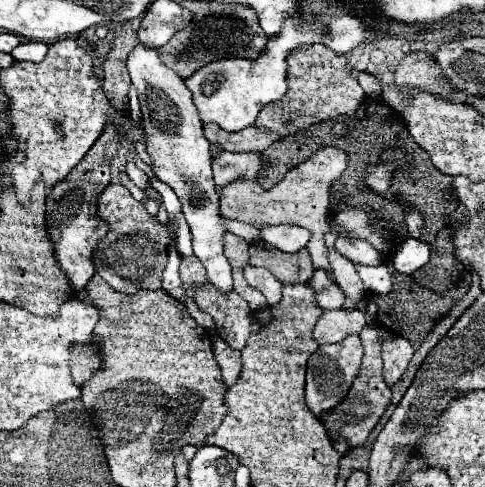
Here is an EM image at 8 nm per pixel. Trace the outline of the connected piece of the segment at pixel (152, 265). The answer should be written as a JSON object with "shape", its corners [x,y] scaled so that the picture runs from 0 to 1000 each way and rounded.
{"shape":[[[225,378],[208,394],[200,415],[200,444],[225,460],[225,476],[200,497],[192,513],[196,559],[212,567],[212,575],[229,591],[254,604],[278,604],[287,595],[328,595],[348,501],[365,497],[361,456],[348,448],[340,460],[332,460],[324,444],[299,435],[295,419],[282,415],[249,378]]]}

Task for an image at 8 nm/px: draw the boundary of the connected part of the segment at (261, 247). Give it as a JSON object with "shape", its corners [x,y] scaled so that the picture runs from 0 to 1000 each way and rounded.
{"shape":[[[526,497],[513,509],[518,517],[518,542],[551,550],[575,579],[584,583],[629,583],[641,575],[641,530],[633,509],[608,517],[608,522],[588,522],[575,517],[571,509],[559,509],[546,497]]]}

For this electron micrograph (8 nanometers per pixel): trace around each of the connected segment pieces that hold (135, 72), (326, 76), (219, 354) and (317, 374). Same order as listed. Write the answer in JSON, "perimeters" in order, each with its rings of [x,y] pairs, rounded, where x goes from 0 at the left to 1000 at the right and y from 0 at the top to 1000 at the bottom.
{"perimeters":[[[[282,90],[262,119],[262,144],[270,156],[270,172],[287,193],[295,263],[307,283],[303,316],[315,324],[315,357],[365,394],[373,431],[394,468],[398,517],[419,538],[427,571],[456,600],[472,600],[480,595],[480,571],[476,546],[460,522],[460,485],[468,476],[468,464],[452,444],[452,398],[443,390],[435,357],[435,312],[419,279],[419,255],[402,230],[394,189],[381,168],[336,131],[328,107],[315,99]]],[[[649,90],[629,94],[596,115],[592,140],[592,172],[596,185],[584,205],[555,214],[534,230],[526,246],[526,263],[567,271],[579,283],[633,267],[641,251],[666,251],[695,238],[724,238],[753,201],[748,181],[740,168],[715,148],[715,119],[711,111],[691,111],[687,103]]],[[[443,694],[439,698],[439,727],[443,727],[443,739],[447,739],[452,756],[456,756],[460,789],[468,797],[476,797],[489,784],[489,768],[497,760],[497,723],[468,710],[464,698]]],[[[732,686],[715,690],[711,698],[703,698],[695,706],[658,710],[641,727],[637,747],[633,747],[637,760],[633,760],[633,784],[629,784],[629,830],[641,846],[649,846],[654,858],[682,846],[695,830],[707,825],[732,772],[740,768],[744,735],[748,735],[748,706],[744,706],[740,690],[732,690]]]]}

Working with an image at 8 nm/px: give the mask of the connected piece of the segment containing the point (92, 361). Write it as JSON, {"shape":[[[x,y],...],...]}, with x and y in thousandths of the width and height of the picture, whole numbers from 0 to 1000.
{"shape":[[[196,694],[163,706],[155,702],[146,710],[146,735],[142,735],[142,756],[146,756],[146,772],[155,793],[171,793],[179,780],[192,776],[196,764],[204,764],[208,756],[208,739],[204,739],[204,710],[196,702]]]}

